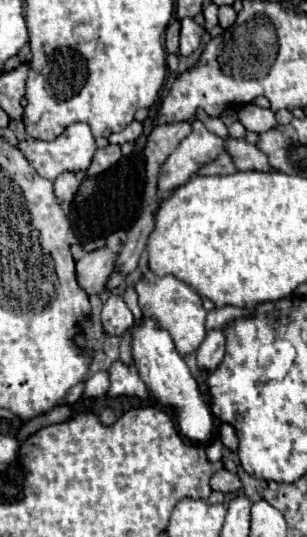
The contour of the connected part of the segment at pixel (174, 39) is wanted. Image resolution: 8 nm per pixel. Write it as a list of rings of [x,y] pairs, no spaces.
[[[172,21],[166,29],[166,51],[178,53],[178,35],[180,35],[180,21]]]

